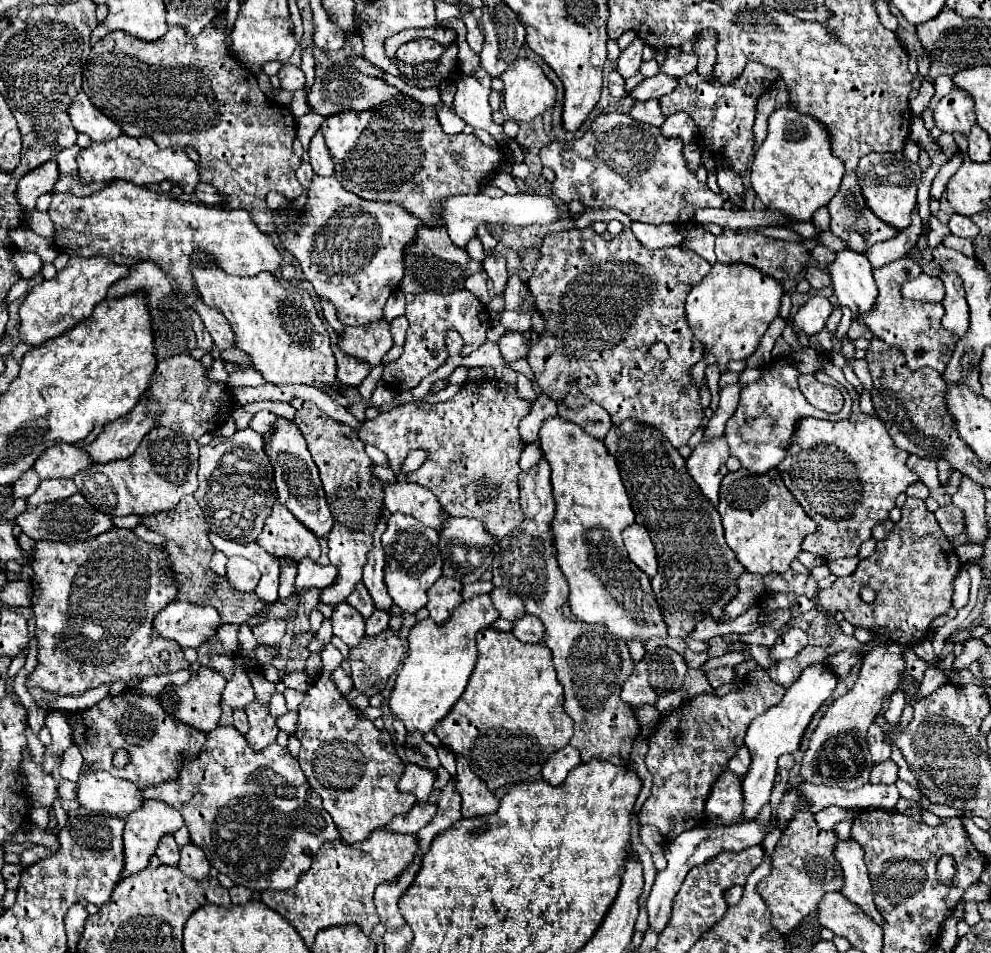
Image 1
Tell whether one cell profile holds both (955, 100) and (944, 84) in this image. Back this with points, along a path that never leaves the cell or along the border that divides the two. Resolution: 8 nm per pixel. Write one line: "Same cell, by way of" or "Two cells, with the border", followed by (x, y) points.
Two cells, with the border (933, 111), (936, 110), (937, 104), (939, 104), (941, 98), (944, 98), (953, 89), (953, 86), (955, 84)

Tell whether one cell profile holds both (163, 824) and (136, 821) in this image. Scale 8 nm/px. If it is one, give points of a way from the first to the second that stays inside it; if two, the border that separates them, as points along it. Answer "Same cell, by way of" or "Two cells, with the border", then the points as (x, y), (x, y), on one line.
Same cell, by way of (150, 818)

